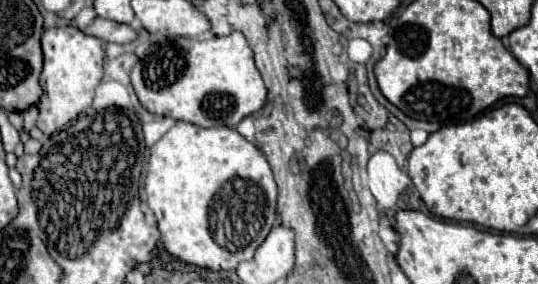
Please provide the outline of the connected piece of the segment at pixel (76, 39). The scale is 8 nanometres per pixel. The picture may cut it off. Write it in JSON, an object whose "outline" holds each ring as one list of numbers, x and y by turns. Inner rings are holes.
{"outline":[[54,27,42,33,42,51,44,51,44,71,42,71,42,87,44,95,38,103,40,117,38,129,44,135,52,135,64,129,66,123,76,119,82,111,92,105,94,89,102,81,104,75,104,47,98,37,82,33,78,27]]}

